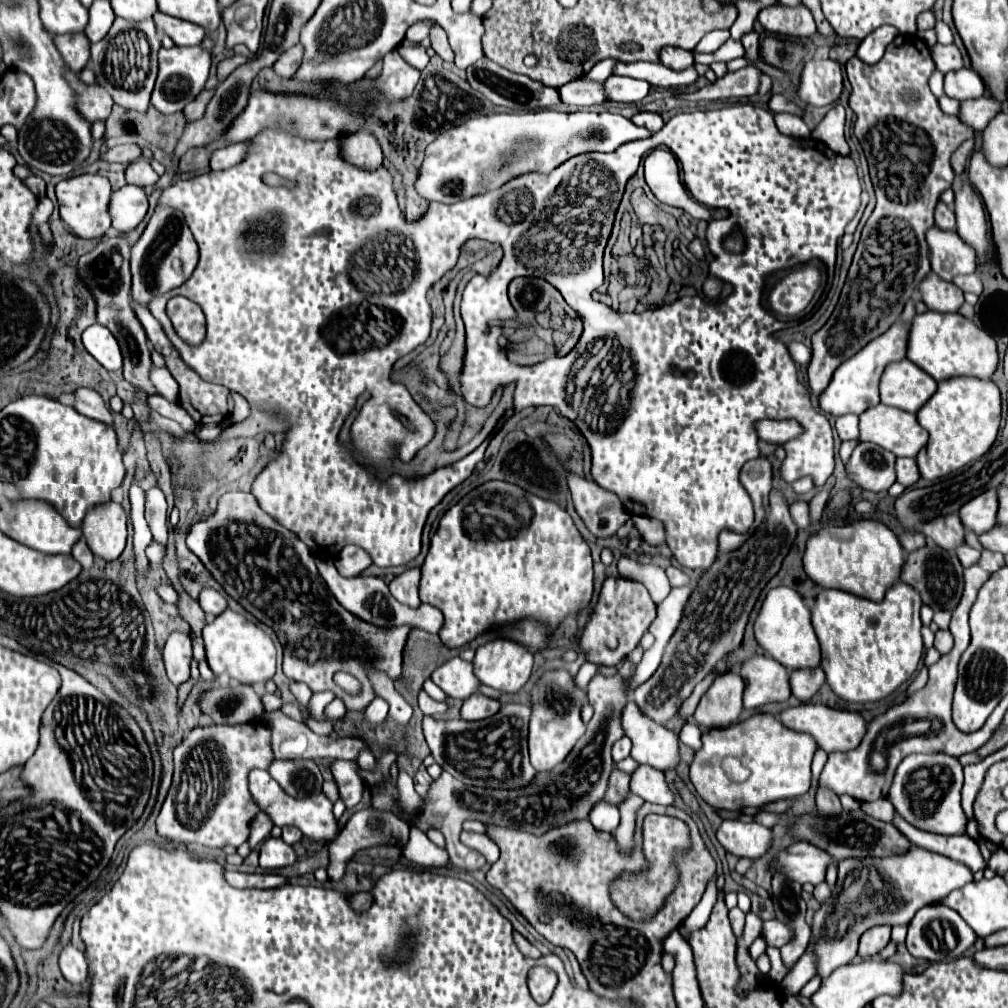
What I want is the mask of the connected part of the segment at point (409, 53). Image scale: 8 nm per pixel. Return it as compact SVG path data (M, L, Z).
M402 40L396 50L416 70L424 70L424 66L428 64L428 54L426 54L426 50L420 44L410 44L410 42Z

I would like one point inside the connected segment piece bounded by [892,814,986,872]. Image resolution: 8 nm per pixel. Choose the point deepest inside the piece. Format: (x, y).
(961, 847)

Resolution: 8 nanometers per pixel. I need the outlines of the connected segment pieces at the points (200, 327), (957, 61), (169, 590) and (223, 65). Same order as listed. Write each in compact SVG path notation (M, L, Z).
M182 298L182 316L178 316L178 334L186 342L200 342L204 338L204 314L202 310L190 302L188 298Z
M937 43L930 48L932 52L932 58L934 58L934 64L938 70L942 70L944 74L950 71L960 70L964 68L964 62L962 62L962 56L960 56L960 50L956 48L955 44L948 44L948 46L942 46Z
M160 584L160 586L156 586L156 592L158 592L158 596L160 596L164 602L170 602L170 604L176 604L176 602L178 602L178 594L176 594L176 590L174 590L170 584Z
M234 54L222 60L218 65L218 78L223 81L226 79L238 66L247 62L247 58L241 54Z

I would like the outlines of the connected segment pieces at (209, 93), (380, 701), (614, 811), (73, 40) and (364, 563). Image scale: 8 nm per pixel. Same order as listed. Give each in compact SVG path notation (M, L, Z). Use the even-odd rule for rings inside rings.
M216 89L203 90L192 102L188 103L183 113L188 122L202 118L206 106L215 94Z
M374 698L374 700L368 704L368 708L366 708L366 720L368 720L370 724L380 724L380 722L384 722L386 714L388 714L388 702L386 702L384 698Z
M600 802L600 804L596 804L596 808L592 808L592 812L590 812L590 822L592 822L598 830L612 834L612 832L618 828L618 822L620 822L618 808L612 806L612 804Z
M84 32L54 36L54 44L60 50L66 66L72 72L78 74L88 64L88 60L90 60L90 42L88 42Z
M346 546L340 554L340 562L338 562L338 570L344 572L344 576L358 576L364 568L368 568L372 564L370 554L360 548L360 546ZM344 560L344 566L342 566Z

